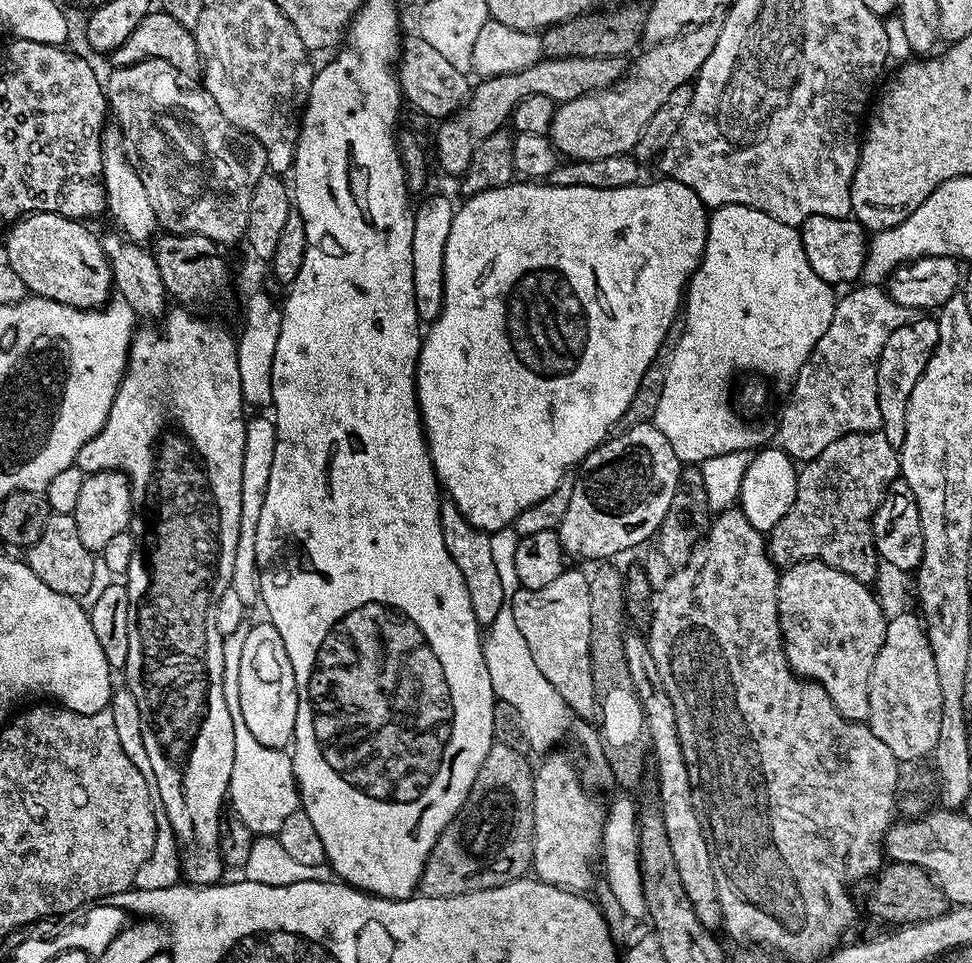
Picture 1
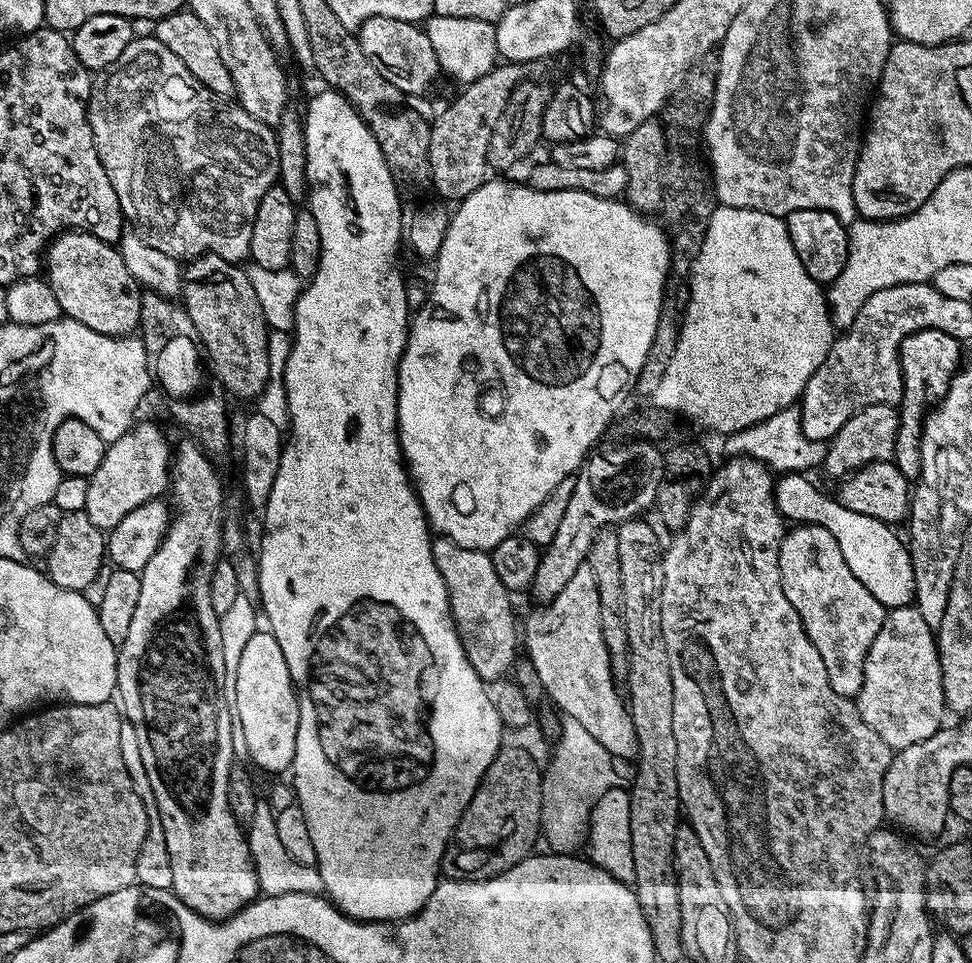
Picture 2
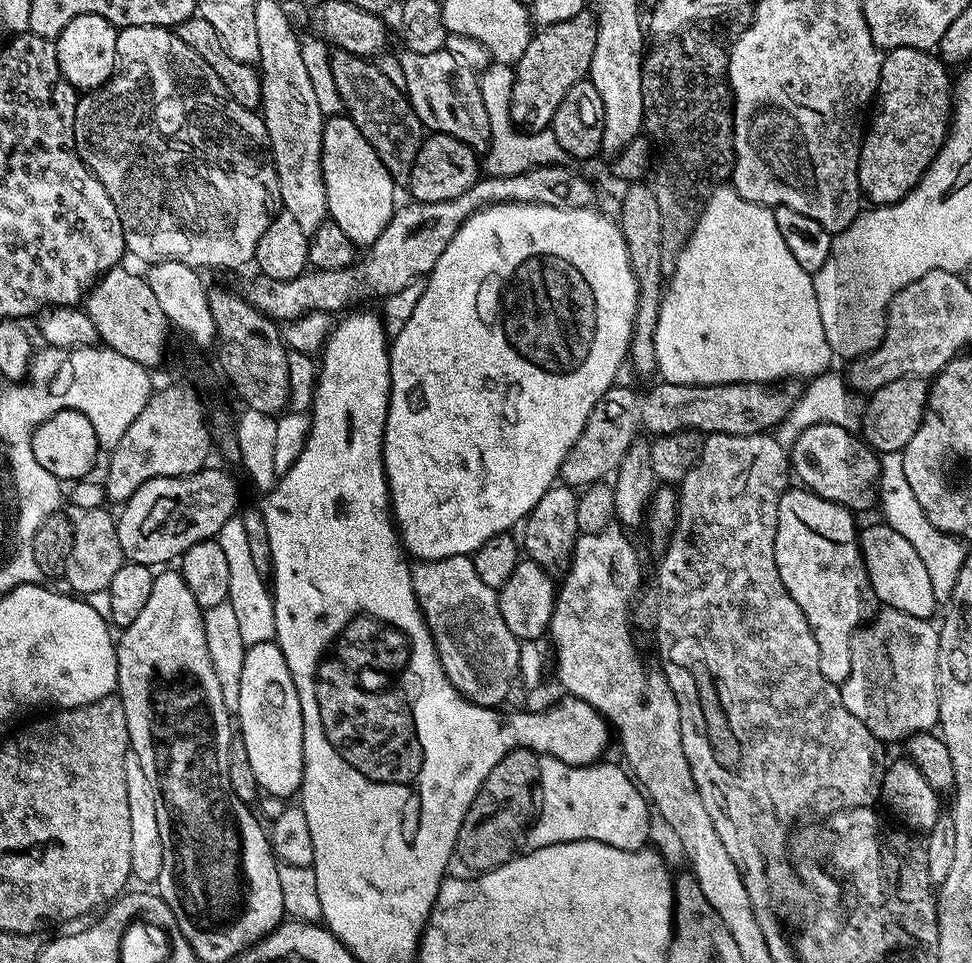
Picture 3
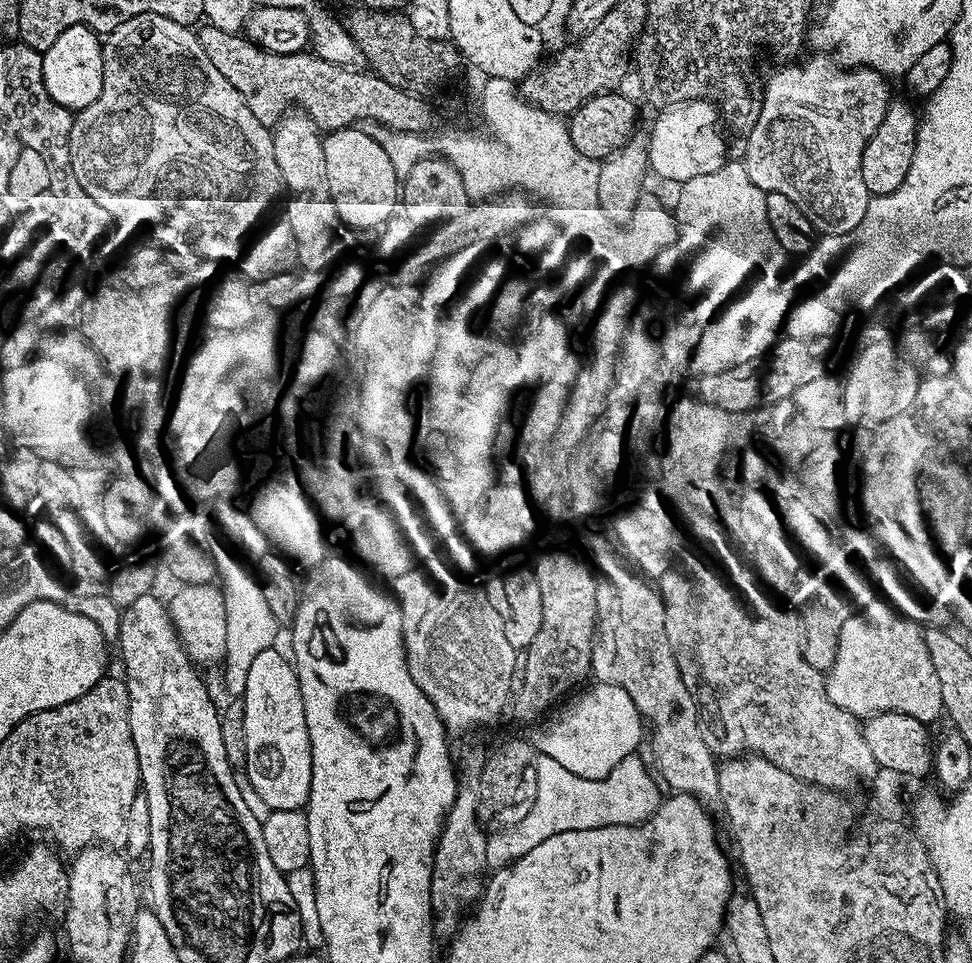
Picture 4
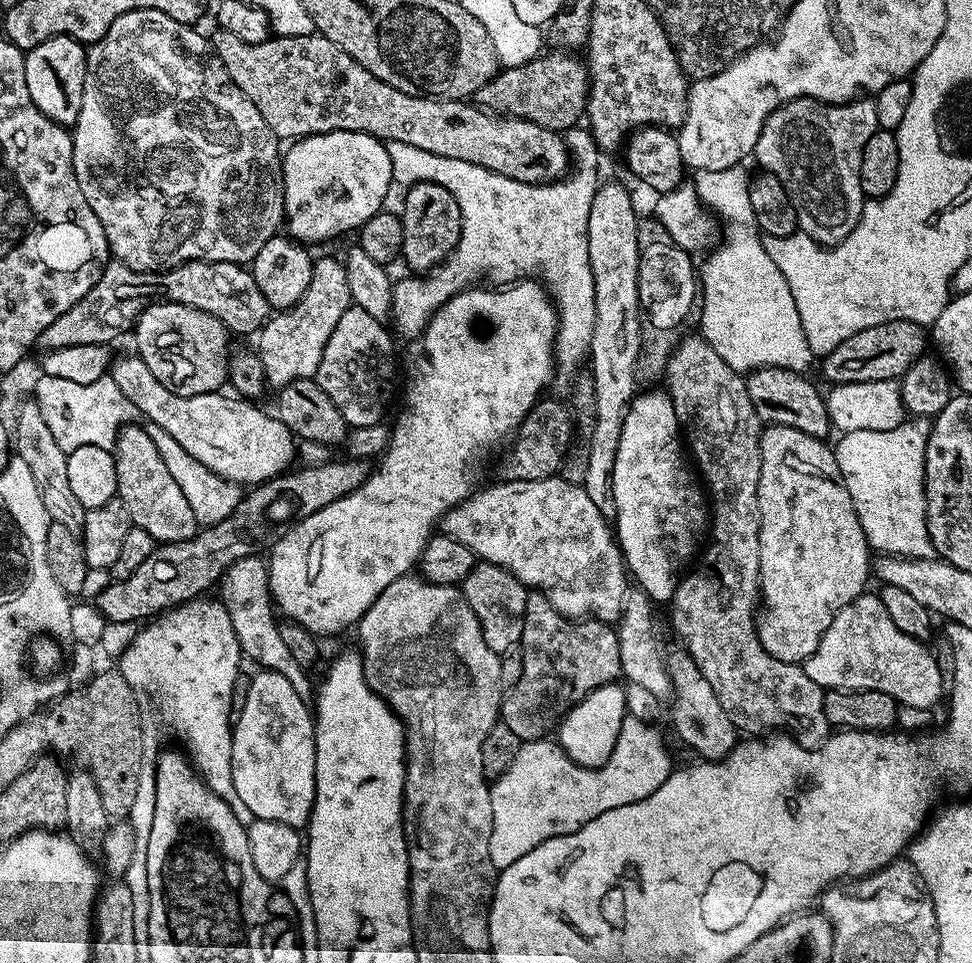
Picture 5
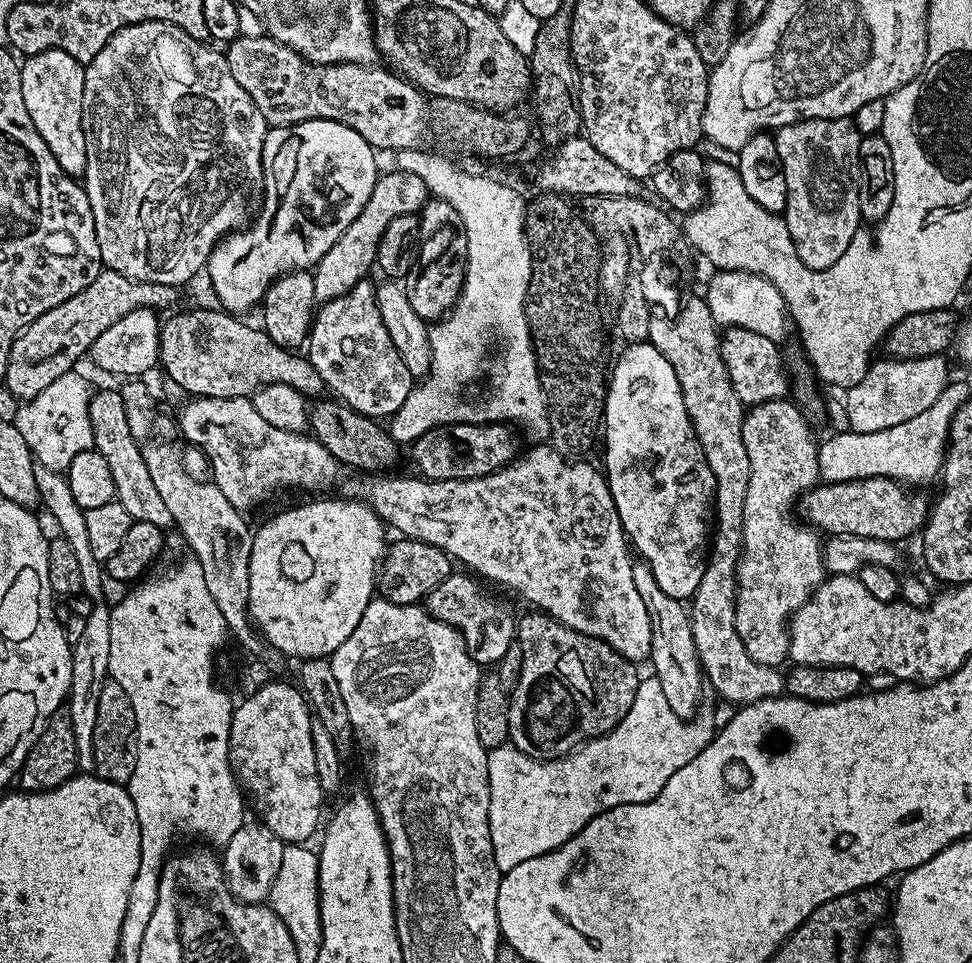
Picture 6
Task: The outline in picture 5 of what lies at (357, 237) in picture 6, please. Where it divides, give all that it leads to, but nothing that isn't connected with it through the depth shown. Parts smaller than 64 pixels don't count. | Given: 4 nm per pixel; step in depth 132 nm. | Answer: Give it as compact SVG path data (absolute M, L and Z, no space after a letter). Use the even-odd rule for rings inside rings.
M332 256L317 259L312 266L312 277L310 286L306 286L306 294L302 294L302 298L292 308L277 311L258 333L260 339L258 355L267 383L273 389L281 390L295 380L313 379L318 370L318 362L322 362L322 350L326 350L326 342L330 342L330 334L334 334L334 326L338 326L342 314L346 314L346 310L350 307L353 307L350 282L346 282L343 263Z

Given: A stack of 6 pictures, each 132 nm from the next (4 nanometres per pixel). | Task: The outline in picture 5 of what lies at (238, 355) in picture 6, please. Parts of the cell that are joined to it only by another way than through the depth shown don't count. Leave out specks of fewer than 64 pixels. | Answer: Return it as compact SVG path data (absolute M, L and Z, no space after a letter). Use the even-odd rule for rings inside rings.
M161 302L141 312L134 325L139 358L146 362L146 370L179 396L210 394L221 391L228 379L230 347L228 327L221 320L194 310L190 306Z

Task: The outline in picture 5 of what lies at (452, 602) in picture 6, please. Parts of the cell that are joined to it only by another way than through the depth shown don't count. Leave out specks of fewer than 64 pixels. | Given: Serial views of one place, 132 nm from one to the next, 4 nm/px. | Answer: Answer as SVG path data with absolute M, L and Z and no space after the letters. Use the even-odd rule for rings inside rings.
M478 562L464 579L462 591L466 602L470 602L470 610L478 614L478 622L482 626L486 644L502 658L507 657L507 652L515 653L520 647L526 618L526 598L530 591L528 585L514 578L510 570Z

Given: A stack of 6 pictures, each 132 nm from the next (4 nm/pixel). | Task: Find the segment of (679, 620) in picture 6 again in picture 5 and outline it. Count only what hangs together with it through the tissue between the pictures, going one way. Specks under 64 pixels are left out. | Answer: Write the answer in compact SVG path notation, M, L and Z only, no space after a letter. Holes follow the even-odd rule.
M676 646L672 653L669 651L666 663L672 683L670 697L672 724L676 727L681 742L689 744L700 755L697 757L705 761L723 760L724 757L729 756L738 743L736 723L726 714L726 710L722 710L722 702L718 702L718 697L715 696L714 689L710 687L710 682L702 678L702 670L698 670L698 666L683 647Z

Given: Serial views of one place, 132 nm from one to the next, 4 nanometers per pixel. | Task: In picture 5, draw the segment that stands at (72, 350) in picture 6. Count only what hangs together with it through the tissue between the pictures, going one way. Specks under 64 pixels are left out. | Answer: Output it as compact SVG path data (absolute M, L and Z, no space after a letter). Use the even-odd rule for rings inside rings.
M112 258L104 267L100 281L77 304L70 306L62 318L54 318L54 322L42 330L36 339L36 348L50 353L62 347L111 345L111 340L118 339L135 325L145 308L161 302L202 310L221 320L232 334L259 333L270 316L266 298L262 298L262 290L258 290L258 282L254 282L247 267L230 262L191 260L166 272L135 272L121 260Z

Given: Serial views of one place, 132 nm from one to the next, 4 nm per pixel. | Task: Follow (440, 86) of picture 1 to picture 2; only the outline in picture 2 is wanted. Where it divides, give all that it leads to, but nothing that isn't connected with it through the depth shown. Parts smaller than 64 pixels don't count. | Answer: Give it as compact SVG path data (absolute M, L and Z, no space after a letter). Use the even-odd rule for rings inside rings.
M370 18L359 29L362 54L382 73L393 86L398 86L405 96L417 98L428 92L442 76L438 57L430 46L425 29L420 24L398 22L398 18Z

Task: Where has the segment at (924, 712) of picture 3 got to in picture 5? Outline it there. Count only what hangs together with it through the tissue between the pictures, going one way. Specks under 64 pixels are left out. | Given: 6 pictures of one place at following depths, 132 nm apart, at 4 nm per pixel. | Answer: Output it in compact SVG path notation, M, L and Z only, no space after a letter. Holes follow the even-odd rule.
M865 594L859 596L853 604L847 604L845 608L830 622L830 630L822 634L818 642L818 650L810 654L802 667L804 673L819 688L825 690L839 690L841 692L866 692L878 690L882 694L890 694L897 705L914 706L915 708L935 709L940 695L945 695L945 673L940 672L940 664L928 653L927 643L910 638L910 634L902 634L894 622L890 622L890 614L882 606L879 595Z

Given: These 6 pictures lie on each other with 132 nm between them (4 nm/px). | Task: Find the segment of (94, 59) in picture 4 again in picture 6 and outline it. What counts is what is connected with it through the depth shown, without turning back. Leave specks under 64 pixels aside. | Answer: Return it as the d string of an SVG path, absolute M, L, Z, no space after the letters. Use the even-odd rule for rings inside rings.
M46 50L42 54L27 57L20 64L22 78L22 102L30 110L30 122L42 134L42 142L50 146L50 154L58 158L58 166L68 176L83 177L86 170L86 117L82 98L84 97L84 69L70 54L62 50Z

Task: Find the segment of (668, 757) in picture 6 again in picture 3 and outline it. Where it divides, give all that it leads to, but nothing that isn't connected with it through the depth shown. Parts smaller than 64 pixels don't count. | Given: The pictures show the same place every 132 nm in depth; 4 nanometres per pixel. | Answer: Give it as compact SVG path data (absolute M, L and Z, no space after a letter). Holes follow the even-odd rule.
M540 756L540 778L538 781L538 811L522 841L525 849L531 850L541 848L542 846L554 846L558 842L574 842L575 840L593 840L594 842L606 842L606 846L616 846L618 850L630 850L636 852L639 848L645 847L648 841L648 812L650 816L650 801L644 795L639 784L619 763L604 764L597 762L595 764L567 764L553 756Z

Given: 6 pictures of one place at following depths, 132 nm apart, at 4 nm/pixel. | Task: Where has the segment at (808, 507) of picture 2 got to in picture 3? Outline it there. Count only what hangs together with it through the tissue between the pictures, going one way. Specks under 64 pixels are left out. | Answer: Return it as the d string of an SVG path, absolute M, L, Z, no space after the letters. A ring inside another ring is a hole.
M877 522L859 533L859 543L865 568L876 594L877 601L885 607L902 610L912 617L931 619L938 602L934 598L930 574L914 546L888 524Z

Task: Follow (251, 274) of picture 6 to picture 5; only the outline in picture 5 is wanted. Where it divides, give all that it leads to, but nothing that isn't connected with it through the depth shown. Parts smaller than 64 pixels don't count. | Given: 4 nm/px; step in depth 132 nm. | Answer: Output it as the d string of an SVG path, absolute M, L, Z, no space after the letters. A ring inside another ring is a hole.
M327 132L317 136L305 136L287 145L282 156L282 167L284 169L284 218L286 221L286 232L291 239L304 246L313 246L319 240L328 240L331 236L340 236L343 232L359 230L371 216L385 207L384 199L388 196L388 187L393 187L392 167L390 166L390 154L386 154L386 143L377 140L375 136L365 132Z

